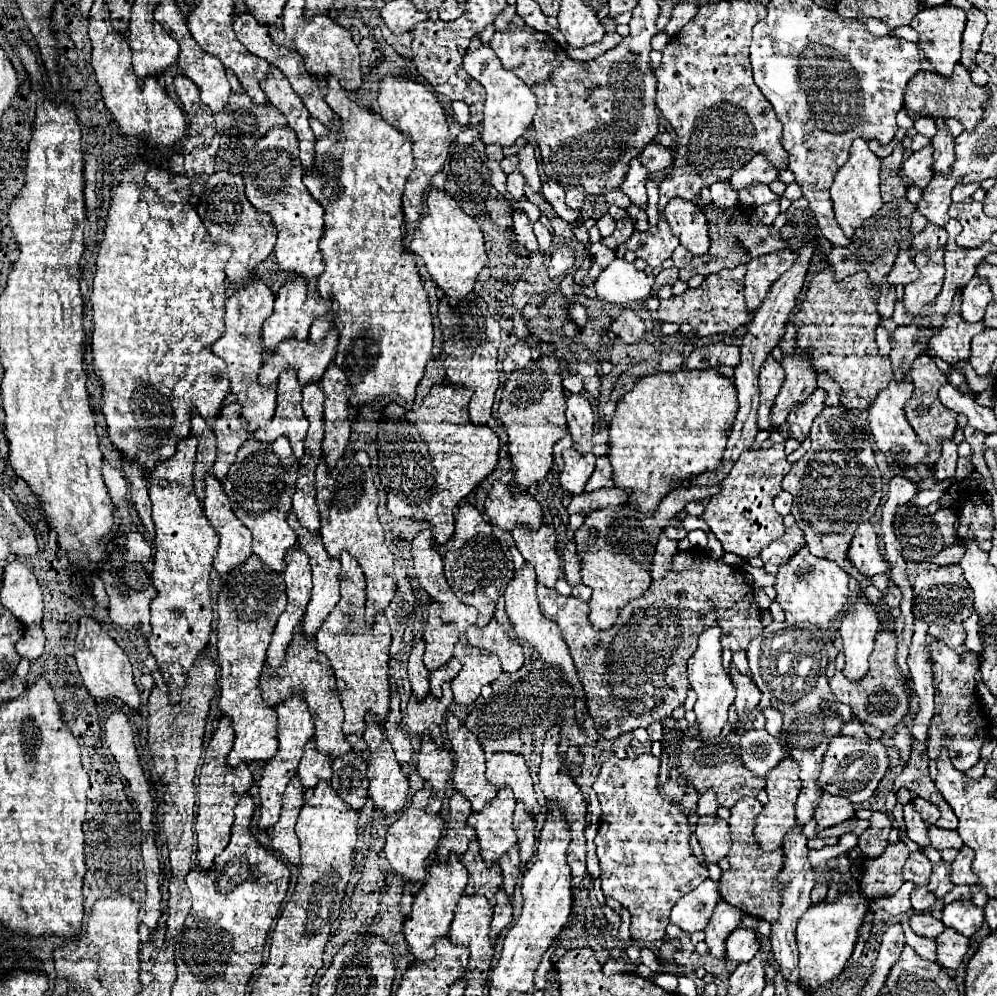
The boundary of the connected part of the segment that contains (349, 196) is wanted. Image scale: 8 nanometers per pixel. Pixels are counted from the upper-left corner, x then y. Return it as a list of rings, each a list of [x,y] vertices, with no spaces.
[[[328,76],[326,102],[332,104],[336,120],[324,126],[310,118],[310,126],[316,136],[316,170],[314,174],[304,174],[304,184],[326,212],[324,236],[320,240],[320,252],[324,256],[326,270],[318,278],[318,292],[320,296],[330,298],[332,310],[312,324],[308,340],[322,342],[330,326],[336,326],[340,334],[336,366],[348,374],[350,386],[354,390],[354,406],[364,406],[390,394],[404,396],[406,402],[412,402],[416,386],[424,376],[426,362],[432,354],[432,316],[414,256],[402,244],[402,194],[408,174],[414,166],[410,136],[386,124],[380,114],[364,110],[352,102],[348,92],[340,88],[338,78],[334,76]]]

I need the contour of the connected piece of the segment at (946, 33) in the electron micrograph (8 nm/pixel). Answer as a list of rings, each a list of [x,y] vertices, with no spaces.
[[[950,4],[922,8],[916,14],[916,18],[910,22],[910,26],[918,32],[918,48],[924,52],[924,56],[934,66],[934,70],[940,76],[950,76],[954,70],[954,64],[960,60],[960,42],[962,42],[962,32],[966,26],[964,10],[954,8]]]

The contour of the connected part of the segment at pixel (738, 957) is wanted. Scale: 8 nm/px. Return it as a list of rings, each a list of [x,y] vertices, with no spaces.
[[[736,928],[726,938],[726,956],[736,964],[748,962],[758,950],[760,942],[752,928]]]

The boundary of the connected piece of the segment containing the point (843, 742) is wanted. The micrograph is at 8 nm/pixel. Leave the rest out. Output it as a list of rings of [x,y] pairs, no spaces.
[[[834,736],[824,754],[818,784],[828,794],[844,796],[852,804],[862,804],[874,794],[874,790],[876,790],[878,782],[882,780],[882,776],[886,774],[886,770],[888,770],[888,754],[886,754],[886,748],[880,744],[880,740],[860,742],[860,740],[848,738],[848,736]]]

